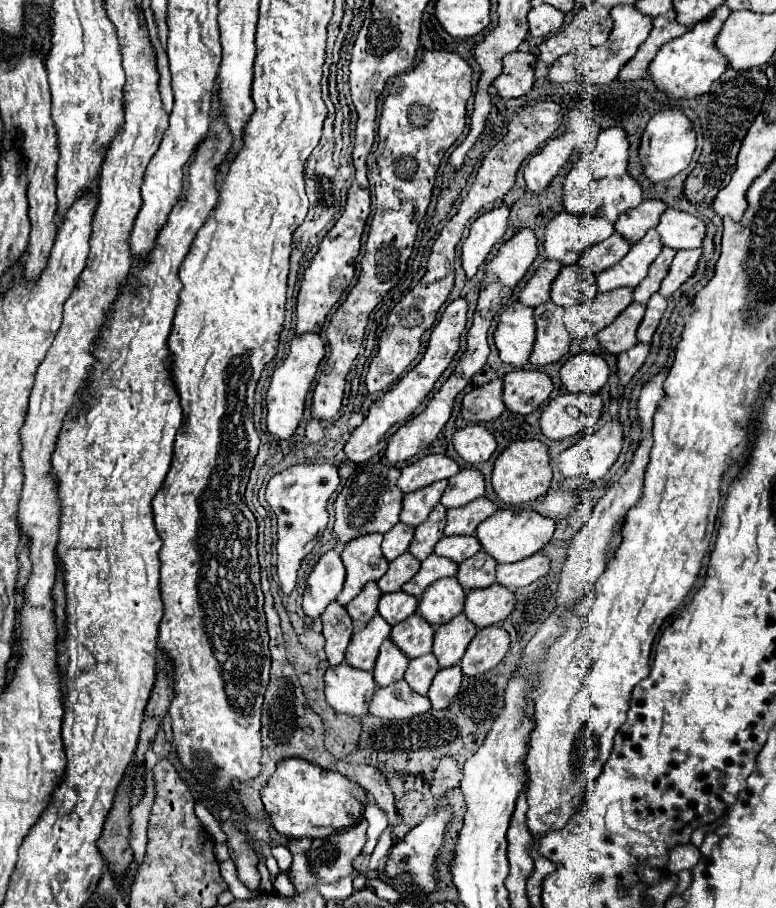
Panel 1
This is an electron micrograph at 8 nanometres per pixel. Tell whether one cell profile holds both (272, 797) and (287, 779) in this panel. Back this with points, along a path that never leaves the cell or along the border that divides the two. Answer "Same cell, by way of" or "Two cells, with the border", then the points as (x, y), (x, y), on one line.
Same cell, by way of (276, 801)

